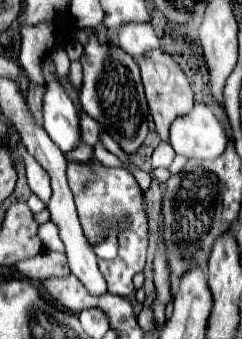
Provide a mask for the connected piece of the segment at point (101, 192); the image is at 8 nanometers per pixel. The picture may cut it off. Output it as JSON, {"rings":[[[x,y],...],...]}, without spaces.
{"rings":[[[99,161],[93,163],[69,163],[67,165],[67,181],[75,197],[77,213],[85,237],[93,245],[97,241],[105,241],[109,237],[109,229],[113,229],[115,221],[121,225],[117,239],[119,239],[119,253],[111,261],[97,259],[99,271],[107,281],[107,291],[113,295],[127,297],[133,293],[133,275],[143,271],[145,257],[147,257],[147,237],[149,237],[149,223],[147,223],[147,209],[143,199],[143,189],[135,181],[135,177],[123,167],[105,167]]]}

